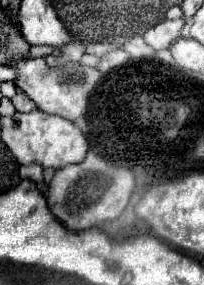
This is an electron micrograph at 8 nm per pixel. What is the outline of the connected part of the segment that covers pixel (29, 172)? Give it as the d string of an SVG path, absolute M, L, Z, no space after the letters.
M41 164L21 166L21 168L19 168L19 176L21 176L21 178L31 178L33 182L41 184L41 180L43 180L43 166L41 166Z

